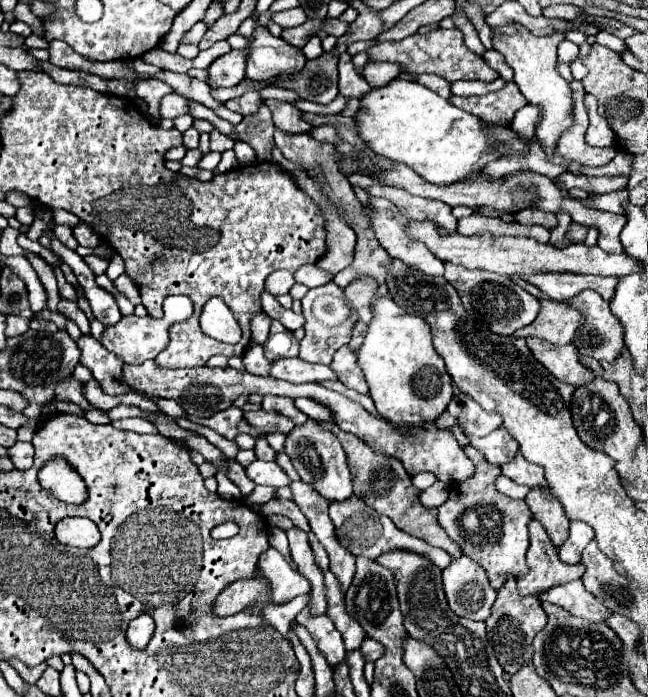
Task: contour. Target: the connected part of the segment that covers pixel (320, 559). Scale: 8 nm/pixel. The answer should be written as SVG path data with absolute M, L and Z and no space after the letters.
M312 531L308 533L308 541L310 541L310 547L312 547L312 551L314 551L316 565L320 567L320 571L322 571L322 573L326 573L326 571L328 571L328 555L326 555L324 547L320 545L320 541L316 539L316 535L314 535Z

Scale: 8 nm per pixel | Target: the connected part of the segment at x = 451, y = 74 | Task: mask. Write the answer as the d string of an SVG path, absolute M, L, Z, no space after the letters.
M436 29L430 31L426 35L410 35L402 41L388 41L388 43L376 43L374 47L368 47L368 61L372 63L396 63L400 65L402 71L408 73L436 73L440 77L444 77L446 81L454 83L460 79L478 79L478 81L494 81L498 79L498 73L476 53L472 53L464 41L462 41L462 33L458 29Z

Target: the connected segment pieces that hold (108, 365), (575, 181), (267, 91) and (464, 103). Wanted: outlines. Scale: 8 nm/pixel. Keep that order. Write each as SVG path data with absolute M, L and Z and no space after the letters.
M82 335L78 347L82 351L80 363L92 371L94 379L100 383L104 393L124 395L136 391L122 377L124 363L116 359L116 355L112 355L108 349L104 349L92 335Z
M564 172L561 174L561 182L566 189L580 188L590 193L606 194L624 188L628 179L625 177L586 177L585 175L575 176Z
M270 85L270 87L264 87L260 91L264 95L264 99L272 97L272 99L280 99L280 101L298 101L300 95L292 89L282 89L282 87L276 87L276 85Z
M506 83L500 91L482 97L450 97L456 107L478 115L486 123L512 123L514 113L527 105L525 97L514 83Z

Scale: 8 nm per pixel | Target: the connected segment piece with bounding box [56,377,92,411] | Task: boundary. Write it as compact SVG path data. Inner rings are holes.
M74 377L68 379L68 383L62 383L60 387L56 387L56 399L58 401L70 401L70 403L78 405L82 411L90 411L92 409L90 401L82 393L80 381L76 381Z

